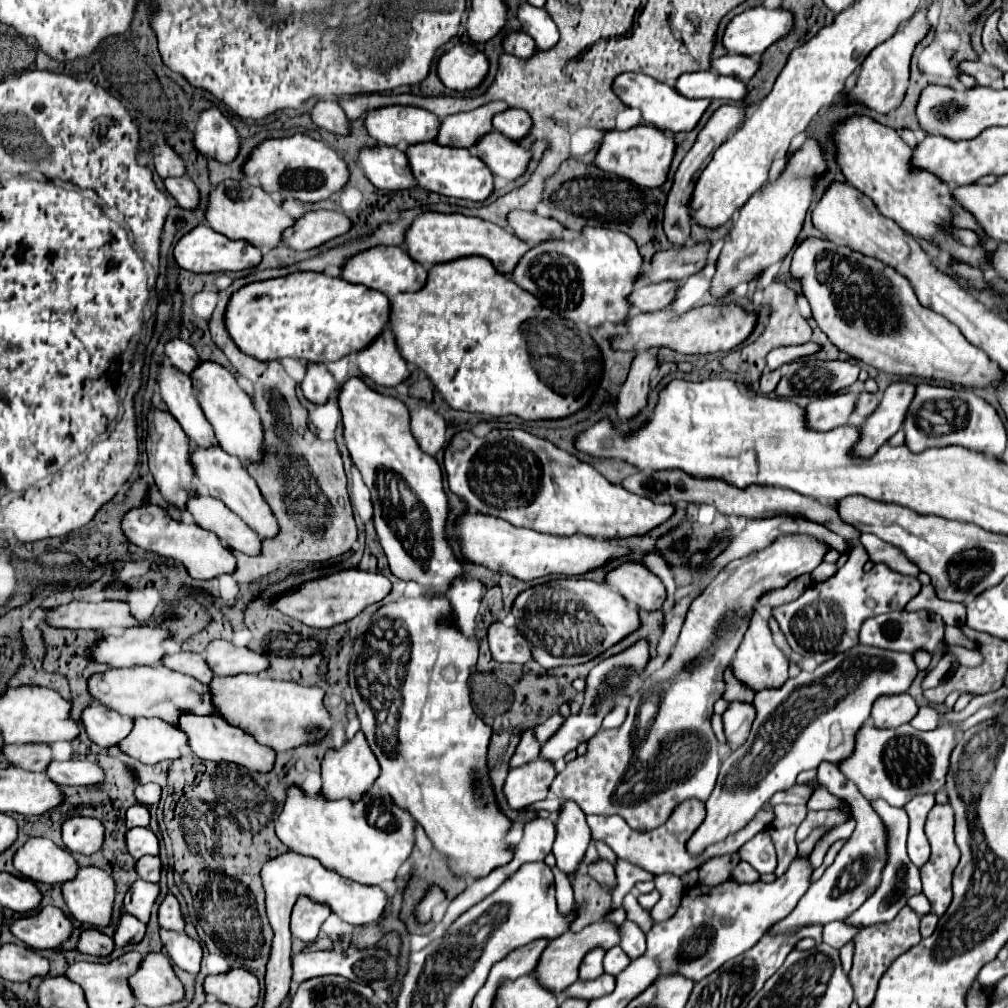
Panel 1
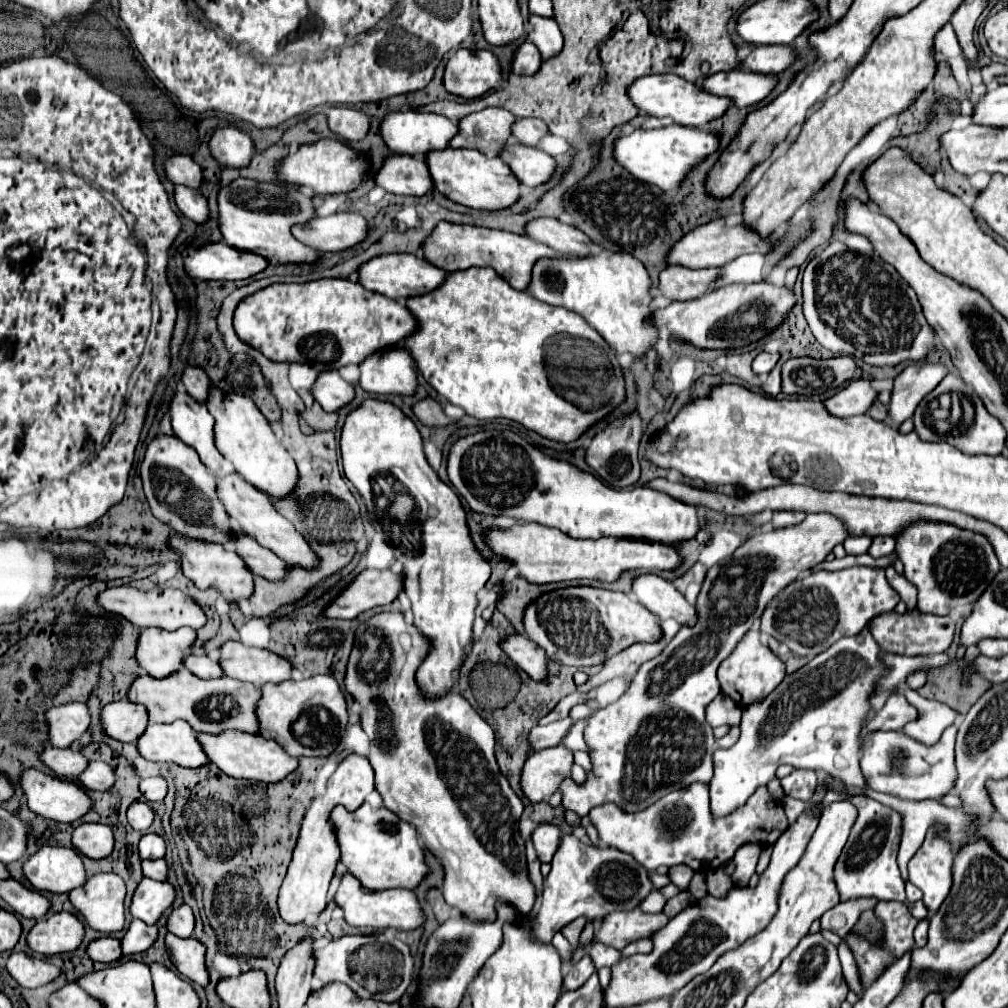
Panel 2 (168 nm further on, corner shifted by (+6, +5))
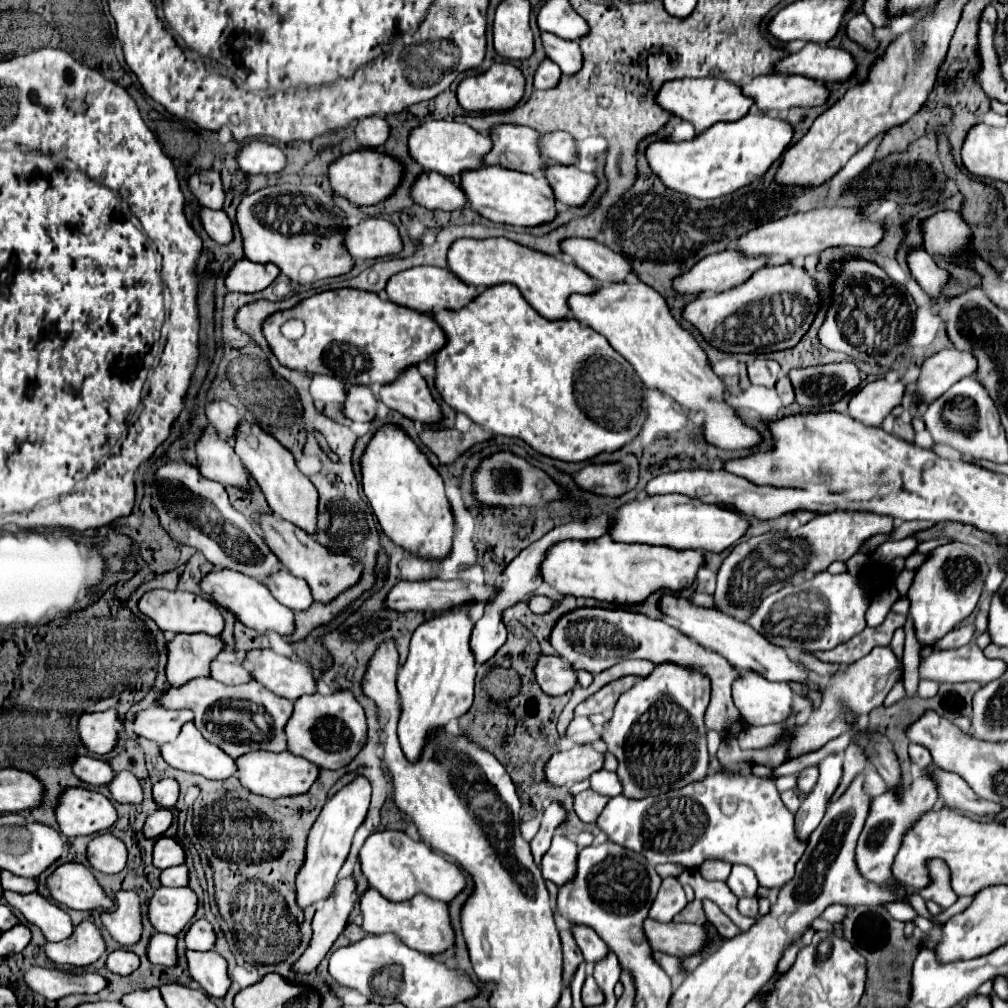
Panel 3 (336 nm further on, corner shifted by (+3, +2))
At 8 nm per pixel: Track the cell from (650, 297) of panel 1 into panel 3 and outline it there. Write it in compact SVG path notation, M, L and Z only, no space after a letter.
M724 250L706 256L676 280L676 290L684 294L724 292L728 288L744 284L756 270L768 264L768 256L746 256L740 250Z

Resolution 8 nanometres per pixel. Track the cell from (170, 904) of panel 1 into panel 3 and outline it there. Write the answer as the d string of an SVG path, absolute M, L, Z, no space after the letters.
M196 920L186 932L188 950L208 952L214 948L214 944L216 944L216 932L208 920Z

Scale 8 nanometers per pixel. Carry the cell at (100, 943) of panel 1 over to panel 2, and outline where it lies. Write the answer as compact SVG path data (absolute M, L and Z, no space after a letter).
M101 937L101 939L95 939L87 945L87 955L93 959L93 961L101 961L101 963L111 963L115 959L121 957L121 945L119 945L119 939L115 937Z

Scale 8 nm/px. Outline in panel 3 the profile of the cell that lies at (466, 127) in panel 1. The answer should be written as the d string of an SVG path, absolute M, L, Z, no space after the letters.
M496 126L492 128L492 140L494 148L484 158L486 164L526 174L538 174L548 166L548 160L540 152L540 134L528 126Z

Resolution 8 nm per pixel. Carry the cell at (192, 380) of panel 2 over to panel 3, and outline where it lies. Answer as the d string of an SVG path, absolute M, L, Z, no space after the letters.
M210 402L206 408L208 420L214 424L218 434L222 434L228 442L234 442L238 436L238 428L242 424L242 416L228 402Z

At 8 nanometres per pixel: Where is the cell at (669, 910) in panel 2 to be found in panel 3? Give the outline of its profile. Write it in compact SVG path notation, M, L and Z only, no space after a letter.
M694 900L692 904L688 904L686 908L682 908L676 916L676 922L696 922L696 924L706 924L706 914L702 910L702 902Z

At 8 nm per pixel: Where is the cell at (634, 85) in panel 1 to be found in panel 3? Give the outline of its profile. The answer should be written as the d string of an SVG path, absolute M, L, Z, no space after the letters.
M688 78L688 80L672 80L664 84L664 88L658 92L656 102L672 112L674 116L692 122L698 130L710 128L716 122L732 122L748 114L754 100L750 96L744 96L742 88L720 78Z

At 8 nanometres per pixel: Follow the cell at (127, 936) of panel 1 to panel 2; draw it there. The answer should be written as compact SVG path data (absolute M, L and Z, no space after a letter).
M133 919L125 937L121 939L121 951L123 951L123 955L143 953L151 947L155 937L157 937L157 927L155 925L147 925L139 919Z

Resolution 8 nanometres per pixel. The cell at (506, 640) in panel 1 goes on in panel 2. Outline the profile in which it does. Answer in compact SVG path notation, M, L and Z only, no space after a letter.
M513 633L513 635L501 637L499 647L519 669L523 669L535 681L545 679L545 675L547 675L547 655L539 645L533 645L533 641L525 639L519 633Z

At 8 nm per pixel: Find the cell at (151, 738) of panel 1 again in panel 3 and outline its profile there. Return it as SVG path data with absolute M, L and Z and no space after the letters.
M184 724L180 736L162 746L162 758L172 768L200 774L210 780L236 776L236 762L216 744L208 742L194 724Z

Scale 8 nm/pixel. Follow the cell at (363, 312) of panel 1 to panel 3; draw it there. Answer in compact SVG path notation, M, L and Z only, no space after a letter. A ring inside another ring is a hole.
M354 288L328 290L328 292L322 292L322 294L316 294L316 296L302 300L292 310L276 312L276 316L272 316L270 320L264 322L264 334L266 334L266 340L268 340L274 356L278 358L278 362L282 366L286 366L290 370L304 372L304 374L336 376L346 386L390 384L410 366L416 366L420 362L430 360L446 344L444 330L436 324L436 320L432 316L416 312L412 308L402 308L398 304L386 302L374 292L364 292L364 290L354 290ZM290 318L300 318L306 324L304 336L296 342L290 342L280 332L282 324Z

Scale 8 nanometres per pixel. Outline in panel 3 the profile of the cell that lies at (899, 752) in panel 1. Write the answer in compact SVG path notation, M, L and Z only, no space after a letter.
M936 766L928 768L928 772L932 772L932 776L936 776L936 782L940 784L940 796L942 796L946 808L966 810L976 816L994 816L1004 810L1002 804L998 804L998 802L978 798L972 790L966 788L968 784L964 784L964 780L960 780L956 774L940 772L940 768L936 768Z

